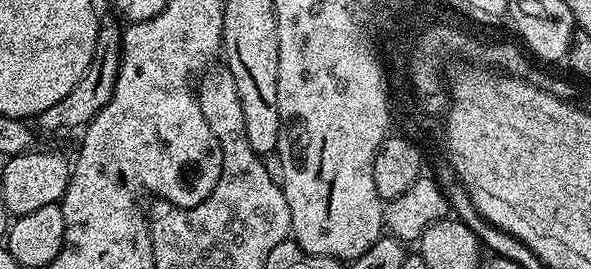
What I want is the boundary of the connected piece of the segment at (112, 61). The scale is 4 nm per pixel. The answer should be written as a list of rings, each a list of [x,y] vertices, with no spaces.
[[[106,19],[100,21],[98,39],[94,43],[94,55],[90,59],[90,67],[86,67],[86,75],[82,75],[82,79],[78,79],[78,83],[74,83],[73,89],[64,98],[58,99],[58,103],[54,103],[54,107],[46,107],[46,111],[40,113],[38,124],[46,132],[60,133],[63,129],[83,130],[85,125],[92,122],[94,115],[98,115],[98,111],[102,111],[102,107],[106,107],[106,103],[110,103],[110,99],[114,95],[114,85],[118,79],[122,39],[124,38],[121,22],[116,21],[106,21]]]

